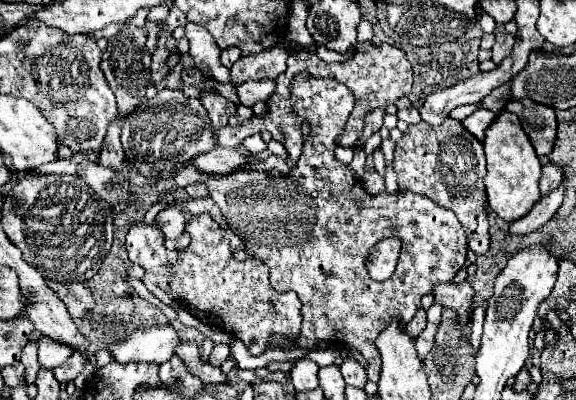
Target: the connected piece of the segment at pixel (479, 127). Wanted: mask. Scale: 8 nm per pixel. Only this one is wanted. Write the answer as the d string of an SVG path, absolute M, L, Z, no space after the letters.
M477 109L475 113L471 113L467 119L463 119L463 125L471 131L471 133L479 133L479 141L485 139L485 129L495 121L497 113L487 111L487 109Z

